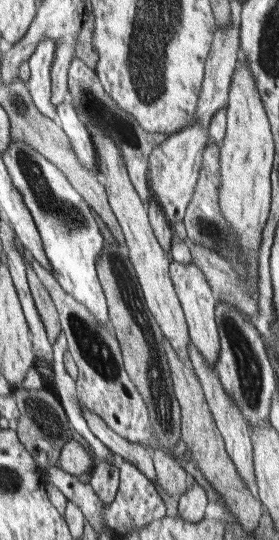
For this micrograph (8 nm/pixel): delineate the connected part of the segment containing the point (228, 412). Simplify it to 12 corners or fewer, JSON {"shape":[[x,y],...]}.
{"shape":[[191,340],[201,383],[226,452],[258,497],[251,430]]}

